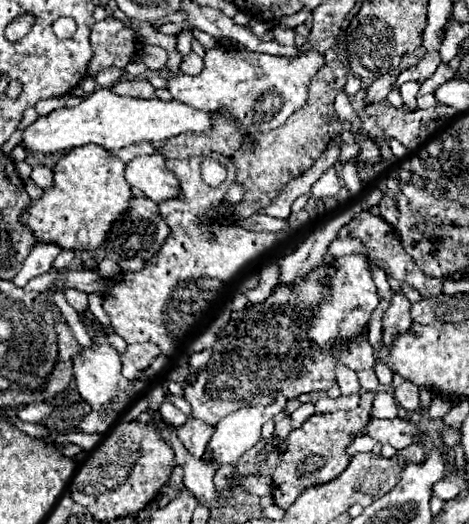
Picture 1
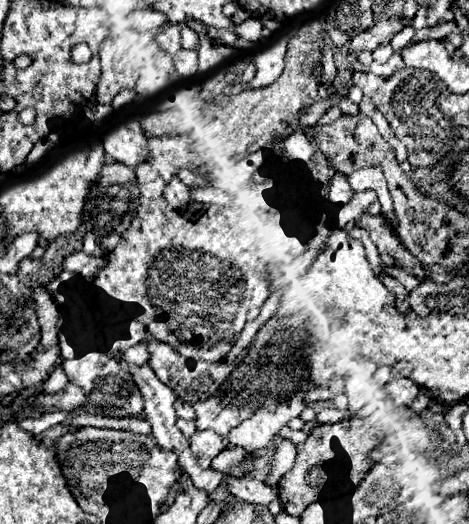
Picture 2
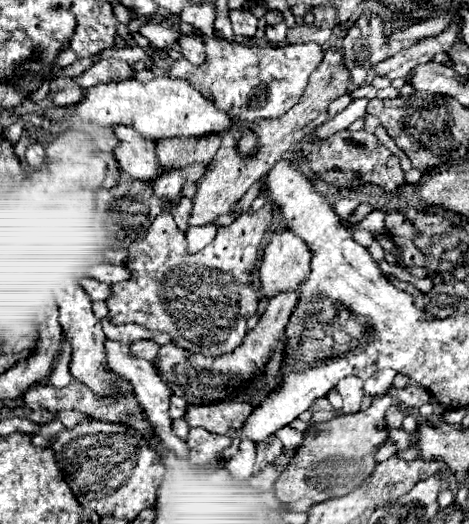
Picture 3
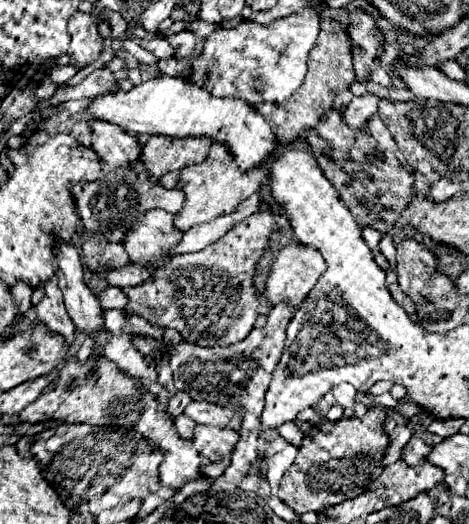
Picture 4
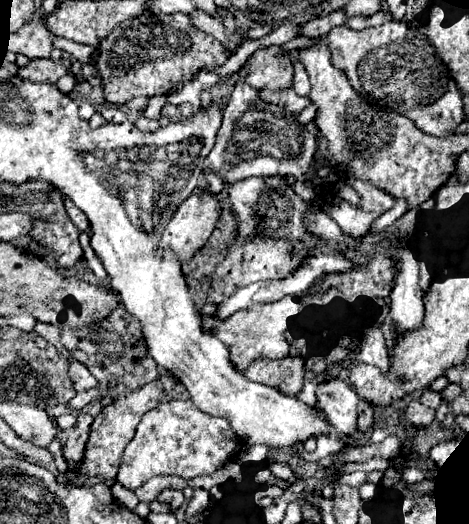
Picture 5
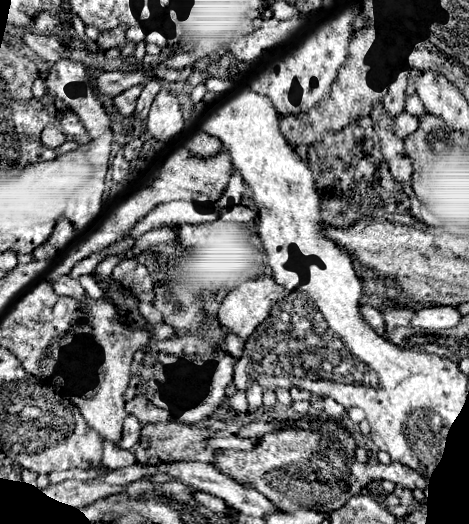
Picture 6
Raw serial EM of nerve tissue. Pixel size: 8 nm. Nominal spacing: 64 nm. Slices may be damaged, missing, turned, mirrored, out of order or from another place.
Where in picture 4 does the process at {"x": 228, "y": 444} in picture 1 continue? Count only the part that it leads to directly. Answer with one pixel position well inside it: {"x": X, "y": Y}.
{"x": 351, "y": 329}

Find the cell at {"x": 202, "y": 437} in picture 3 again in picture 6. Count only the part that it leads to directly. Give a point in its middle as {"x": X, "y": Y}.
{"x": 166, "y": 442}

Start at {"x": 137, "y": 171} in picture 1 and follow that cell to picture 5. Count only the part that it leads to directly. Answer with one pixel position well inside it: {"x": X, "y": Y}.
{"x": 339, "y": 403}

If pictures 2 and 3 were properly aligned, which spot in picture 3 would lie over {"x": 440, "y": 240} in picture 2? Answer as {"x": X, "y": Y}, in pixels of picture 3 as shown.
{"x": 450, "y": 245}

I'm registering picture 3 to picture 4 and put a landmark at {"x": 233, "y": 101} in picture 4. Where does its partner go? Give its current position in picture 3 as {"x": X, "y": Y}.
{"x": 237, "y": 115}

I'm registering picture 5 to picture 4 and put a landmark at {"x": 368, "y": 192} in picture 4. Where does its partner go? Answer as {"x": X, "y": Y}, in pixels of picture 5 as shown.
{"x": 101, "y": 321}

